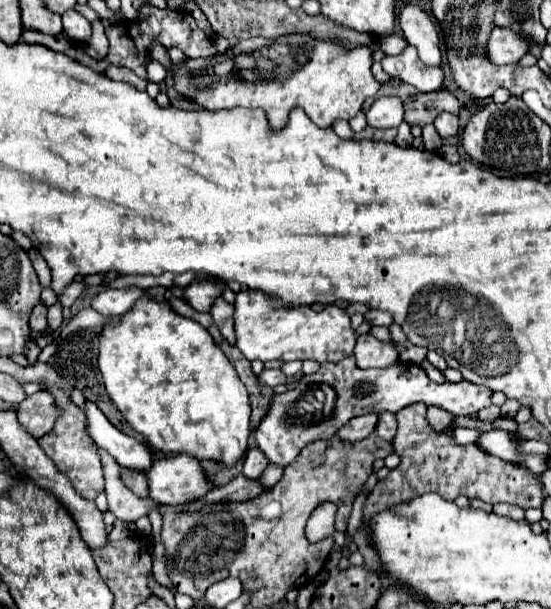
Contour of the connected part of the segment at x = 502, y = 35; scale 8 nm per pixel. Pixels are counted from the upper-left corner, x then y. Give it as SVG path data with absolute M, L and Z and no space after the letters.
M495 27L487 43L487 53L493 63L509 65L509 63L517 63L525 53L529 53L529 47L531 43L527 41L527 37L509 31L505 27Z

